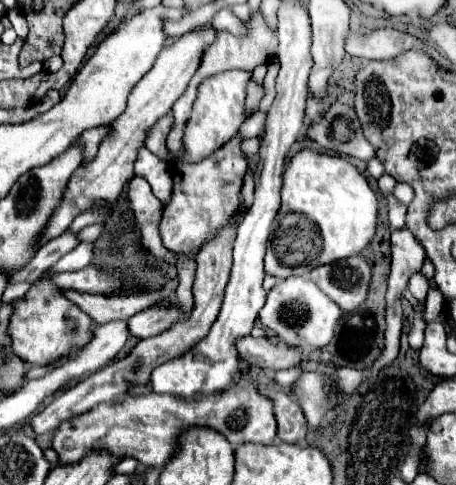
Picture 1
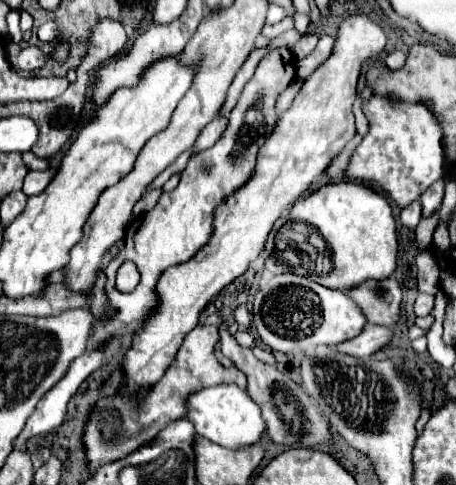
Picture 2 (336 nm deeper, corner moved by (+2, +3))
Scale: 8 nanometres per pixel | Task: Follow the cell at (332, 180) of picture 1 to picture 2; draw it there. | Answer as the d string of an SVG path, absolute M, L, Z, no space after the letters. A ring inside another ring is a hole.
M330 183L310 197L298 199L284 225L274 229L266 241L266 269L272 273L298 273L330 289L352 289L368 279L386 279L396 271L398 235L390 203L376 191L356 183Z

